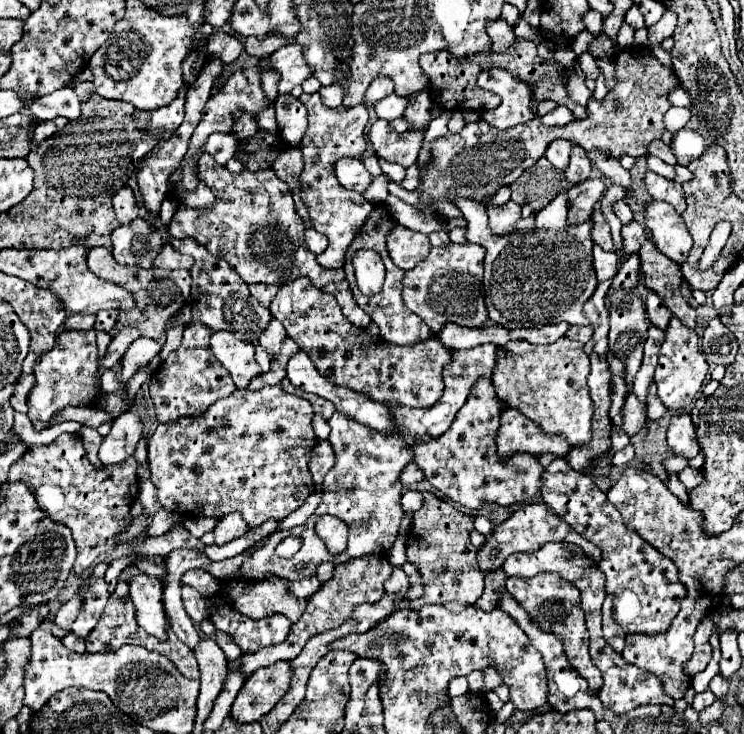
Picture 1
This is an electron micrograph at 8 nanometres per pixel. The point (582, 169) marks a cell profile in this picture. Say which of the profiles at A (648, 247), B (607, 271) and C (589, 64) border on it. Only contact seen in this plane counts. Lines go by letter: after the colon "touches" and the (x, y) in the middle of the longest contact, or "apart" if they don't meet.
A: apart
B: apart
C: apart

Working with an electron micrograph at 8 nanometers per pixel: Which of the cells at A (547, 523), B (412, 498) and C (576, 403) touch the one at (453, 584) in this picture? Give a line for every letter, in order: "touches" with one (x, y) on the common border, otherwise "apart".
A: touches (477, 563)
B: touches (422, 504)
C: apart

